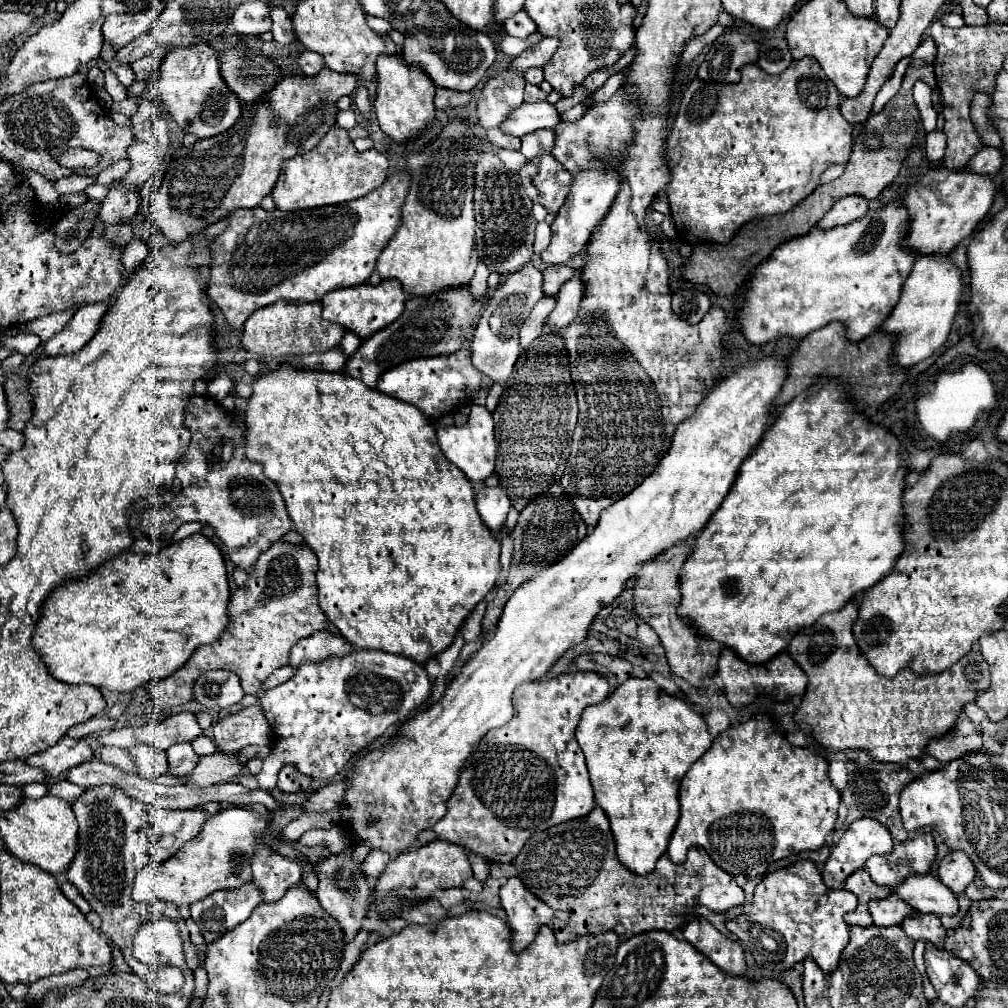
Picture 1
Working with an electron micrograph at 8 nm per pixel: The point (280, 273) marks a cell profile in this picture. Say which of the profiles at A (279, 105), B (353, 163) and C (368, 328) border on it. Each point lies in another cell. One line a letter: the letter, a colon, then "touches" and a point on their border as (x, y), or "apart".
A: touches (243, 208)
B: touches (334, 203)
C: touches (341, 288)

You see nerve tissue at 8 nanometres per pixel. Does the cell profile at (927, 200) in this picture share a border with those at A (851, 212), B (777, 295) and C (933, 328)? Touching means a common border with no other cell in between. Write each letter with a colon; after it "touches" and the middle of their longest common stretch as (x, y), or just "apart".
A: apart
B: touches (908, 229)
C: touches (934, 253)

